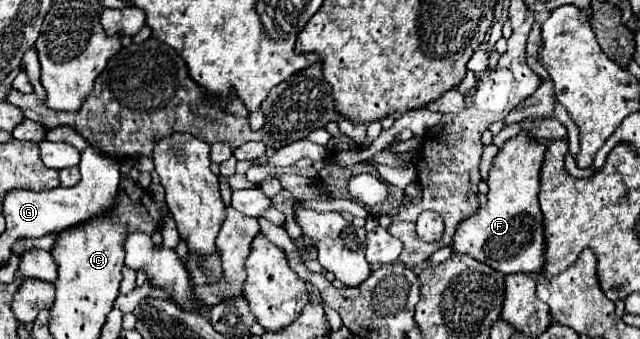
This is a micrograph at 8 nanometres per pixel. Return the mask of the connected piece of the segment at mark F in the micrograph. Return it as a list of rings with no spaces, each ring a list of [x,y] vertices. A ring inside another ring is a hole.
[[[528,130],[518,132],[506,140],[504,148],[496,154],[488,174],[488,202],[472,218],[460,222],[452,248],[456,254],[470,254],[472,258],[492,266],[502,274],[538,272],[546,260],[544,216],[538,204],[540,170],[548,144],[538,140]]]

